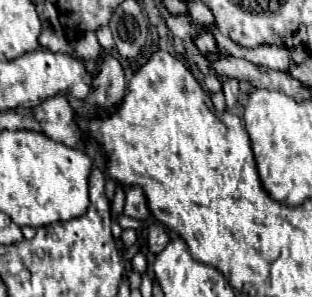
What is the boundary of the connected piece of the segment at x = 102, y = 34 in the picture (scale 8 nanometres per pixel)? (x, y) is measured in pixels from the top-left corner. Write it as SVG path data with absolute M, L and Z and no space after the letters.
M101 27L101 31L97 31L97 39L99 39L99 43L101 43L101 47L103 47L105 53L111 53L115 49L113 35L111 35L109 27Z

